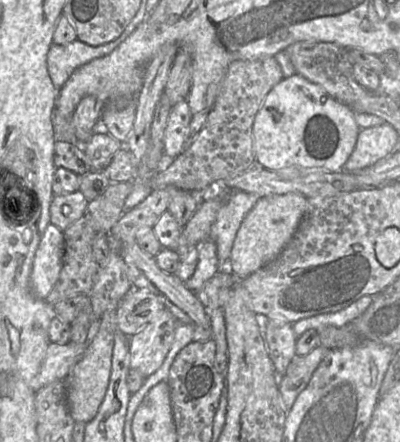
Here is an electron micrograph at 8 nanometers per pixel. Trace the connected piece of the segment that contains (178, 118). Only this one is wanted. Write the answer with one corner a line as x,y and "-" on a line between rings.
186,99
173,104
164,130
163,152
166,160
171,160
184,149
184,141
192,113

